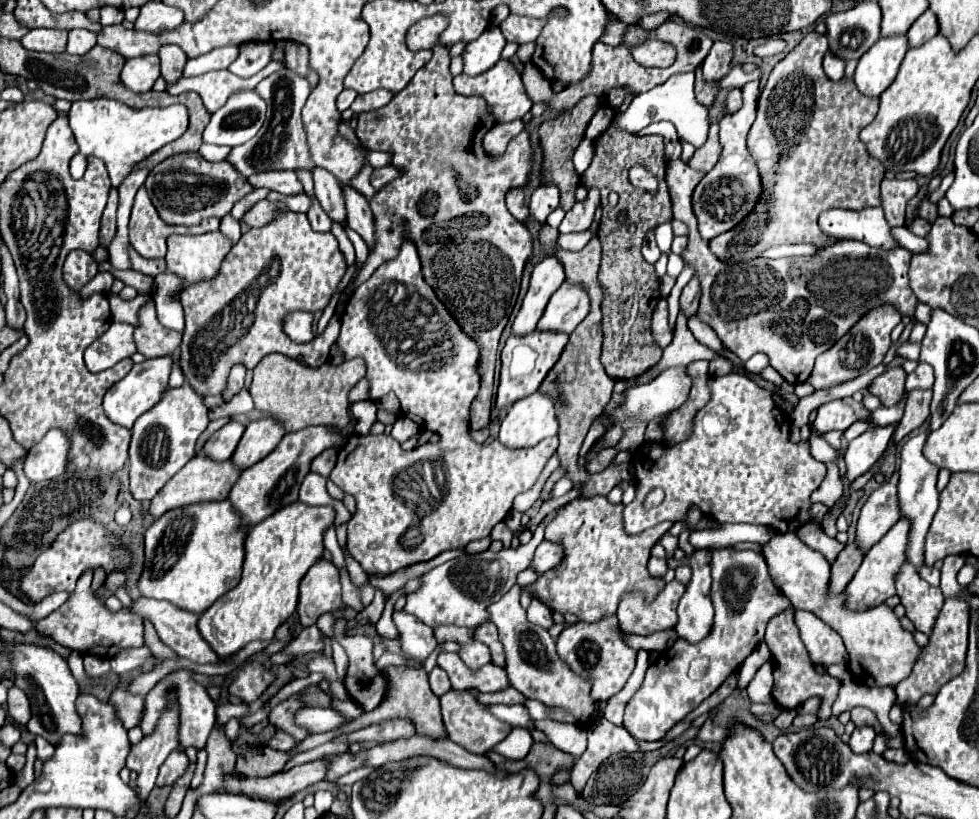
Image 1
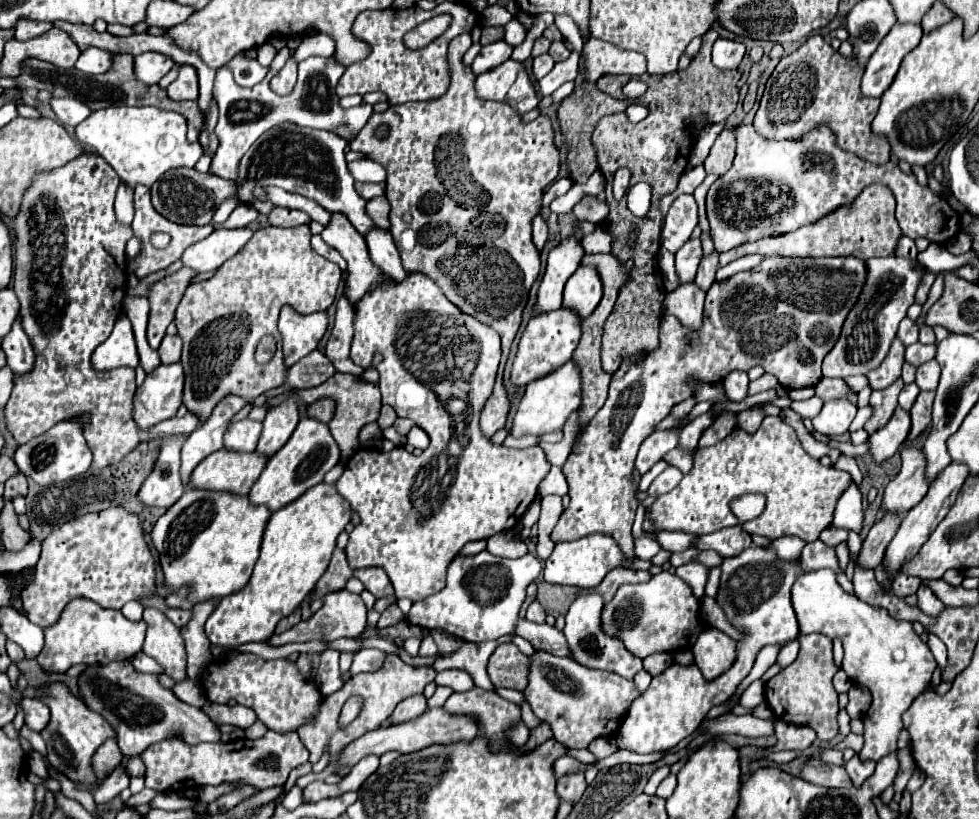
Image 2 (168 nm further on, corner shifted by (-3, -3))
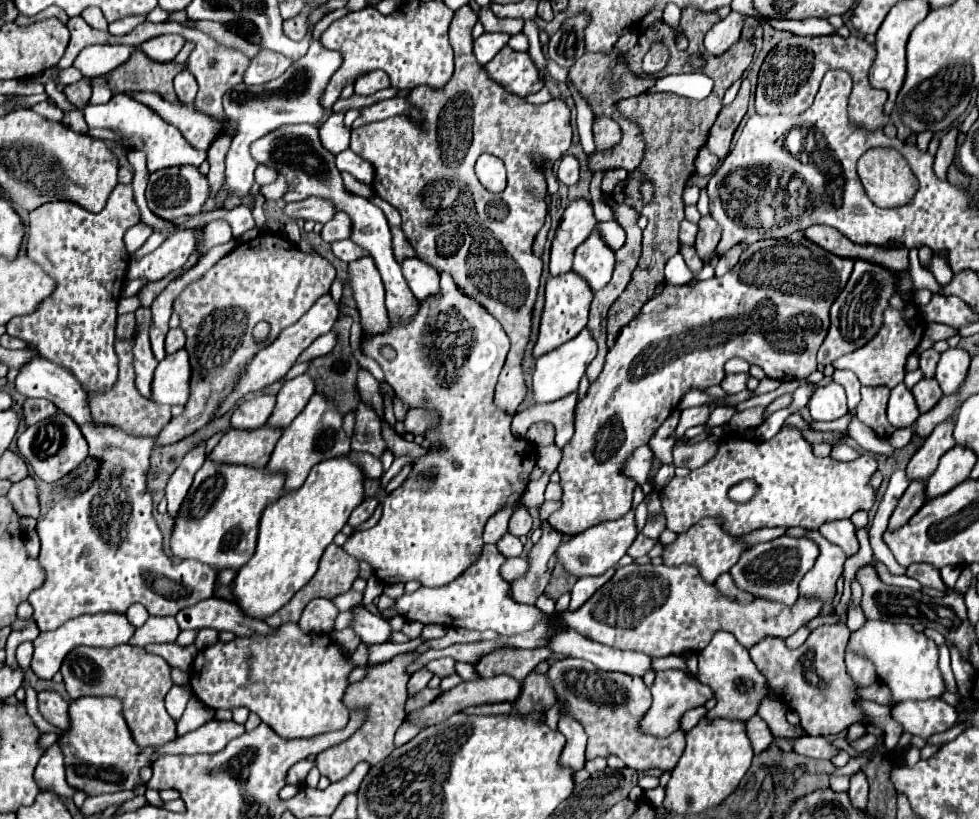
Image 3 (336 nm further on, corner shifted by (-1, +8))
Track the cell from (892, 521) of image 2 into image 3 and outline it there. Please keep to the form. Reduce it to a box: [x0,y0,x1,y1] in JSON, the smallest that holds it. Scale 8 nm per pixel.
[888,482,926,530]

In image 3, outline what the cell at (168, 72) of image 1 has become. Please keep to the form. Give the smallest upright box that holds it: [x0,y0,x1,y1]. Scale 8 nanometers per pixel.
[174,70,198,104]

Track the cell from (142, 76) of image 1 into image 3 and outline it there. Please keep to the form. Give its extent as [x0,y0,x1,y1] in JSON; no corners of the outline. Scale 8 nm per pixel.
[142,34,186,62]

